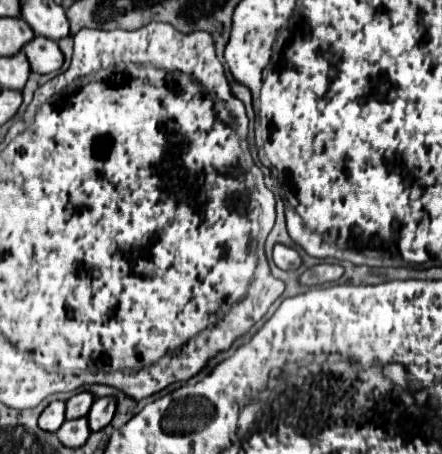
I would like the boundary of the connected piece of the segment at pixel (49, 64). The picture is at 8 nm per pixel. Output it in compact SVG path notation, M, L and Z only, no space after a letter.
M35 36L31 42L23 46L23 52L27 54L31 72L35 74L49 74L61 68L63 64L63 54L57 48L57 42L45 38L45 36Z

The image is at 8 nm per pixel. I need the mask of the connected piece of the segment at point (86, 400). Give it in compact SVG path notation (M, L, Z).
M89 392L75 394L75 396L67 402L65 418L67 418L67 420L75 420L75 418L83 418L83 416L87 416L91 404L93 404L93 396L91 396Z

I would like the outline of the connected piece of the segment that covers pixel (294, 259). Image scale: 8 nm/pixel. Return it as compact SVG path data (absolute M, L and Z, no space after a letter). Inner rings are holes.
M277 244L273 248L273 260L281 270L297 270L303 264L299 252L295 248L289 248L283 244Z

